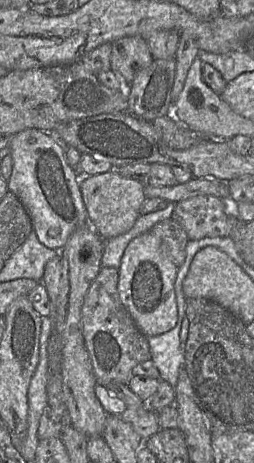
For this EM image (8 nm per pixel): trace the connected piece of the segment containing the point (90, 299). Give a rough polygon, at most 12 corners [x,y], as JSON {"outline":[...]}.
{"outline":[[102,267],[82,307],[98,383],[128,385],[151,360],[148,337]]}

